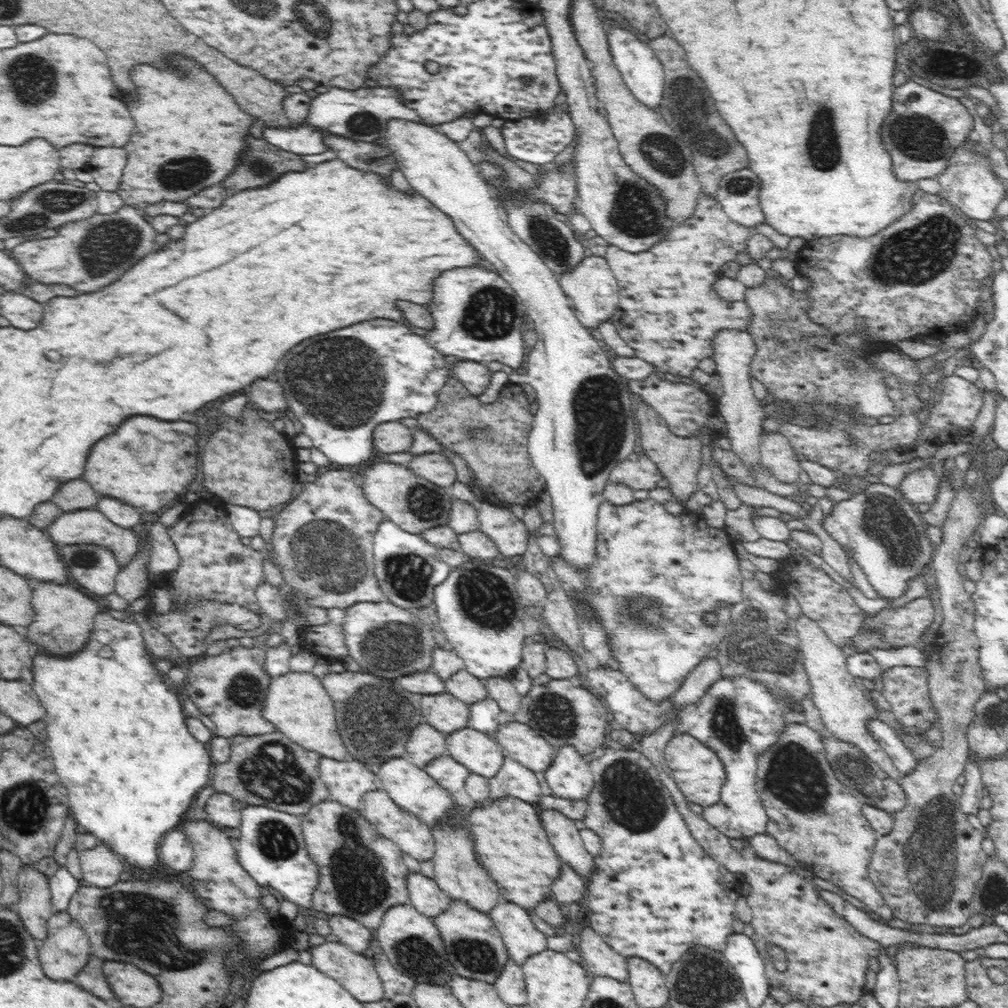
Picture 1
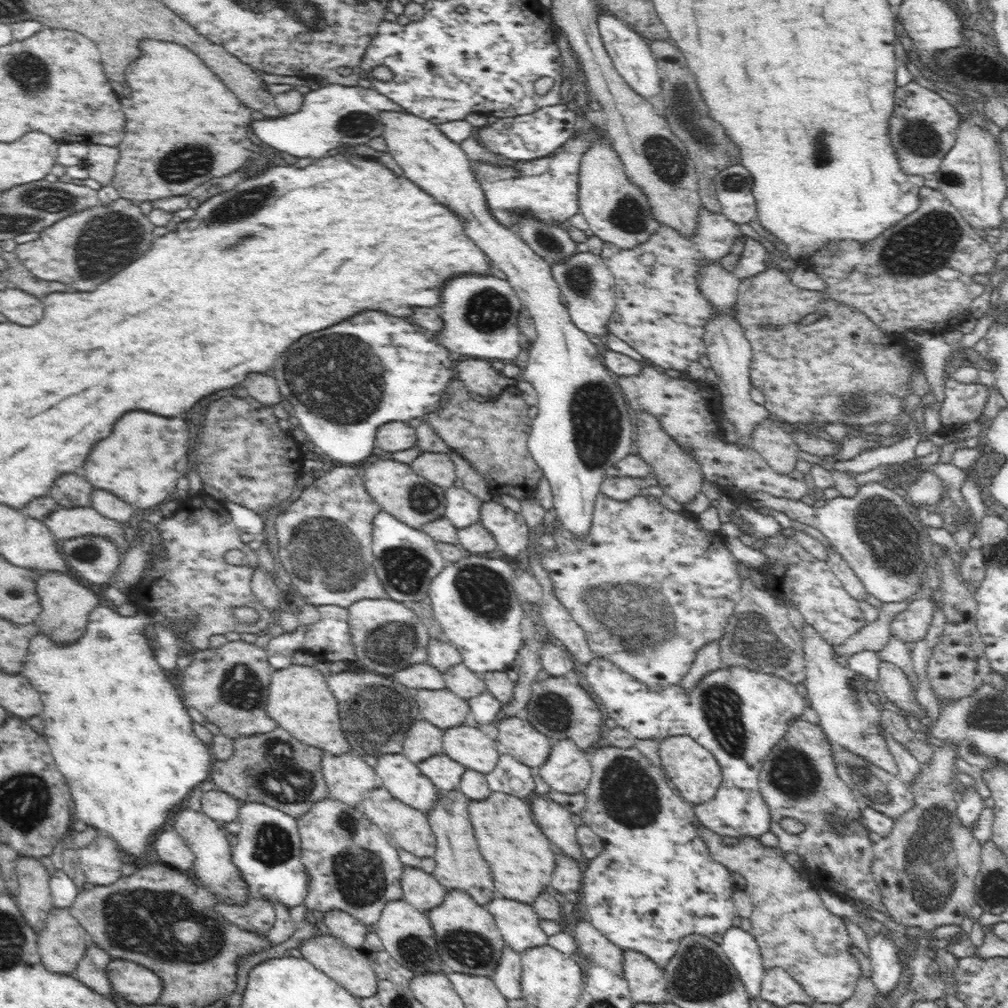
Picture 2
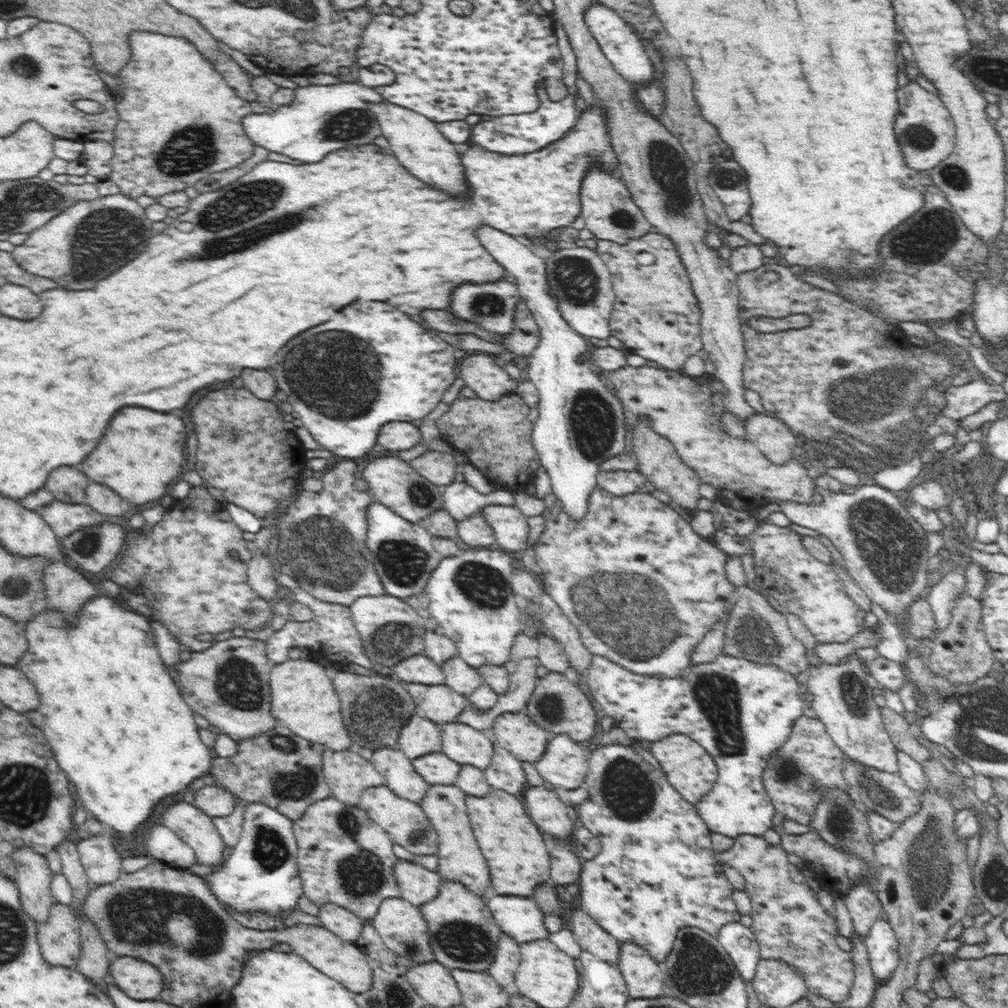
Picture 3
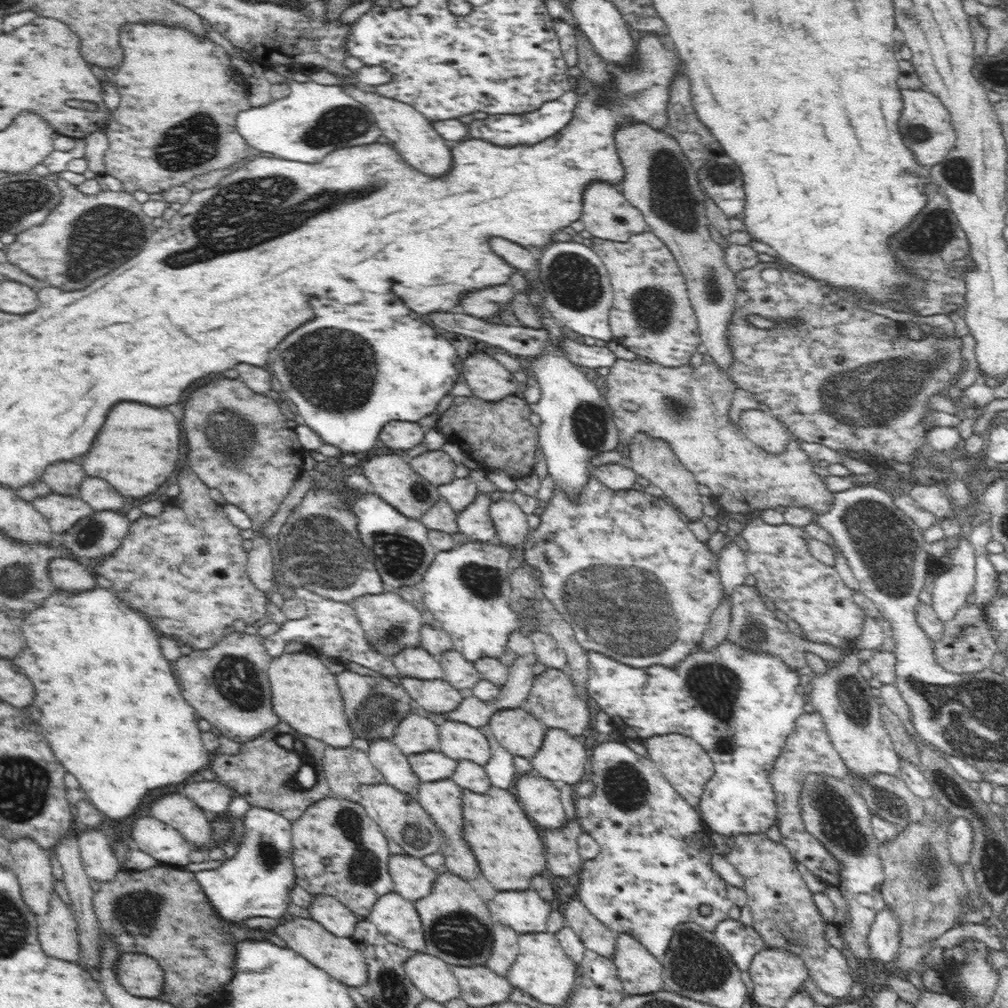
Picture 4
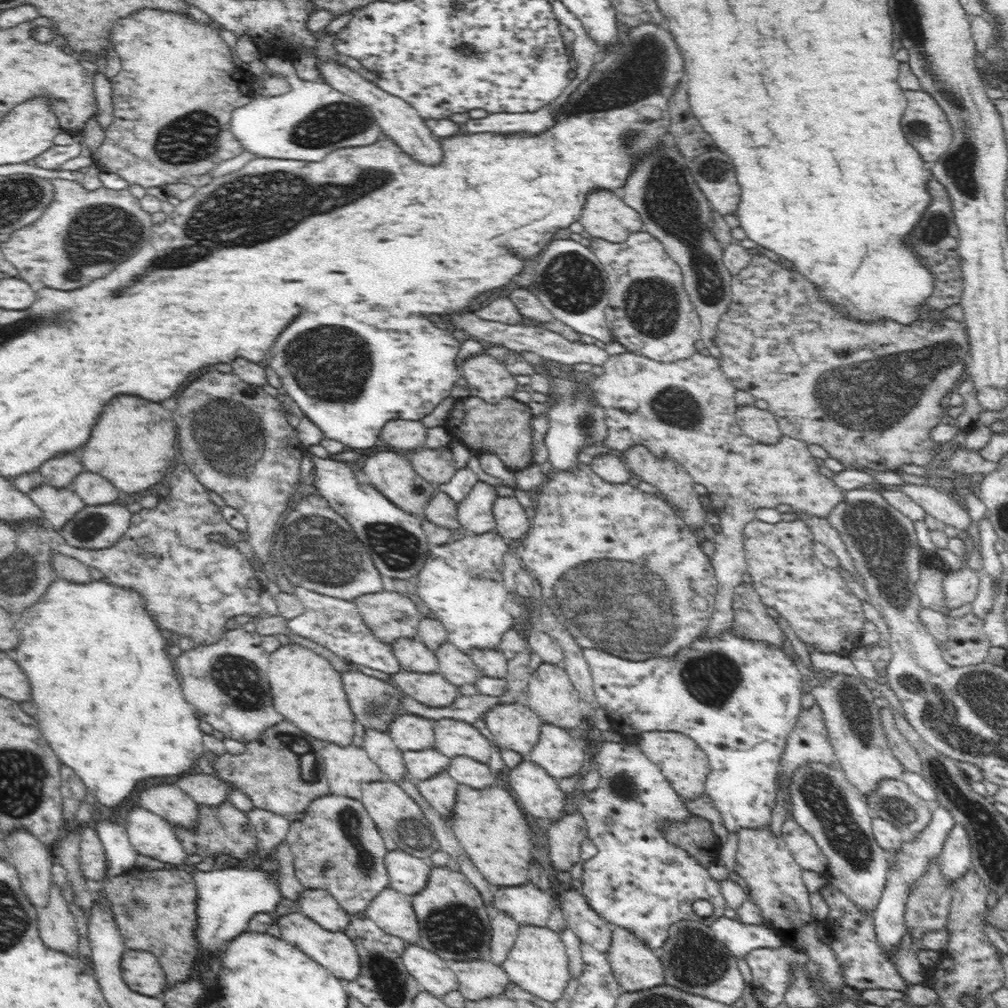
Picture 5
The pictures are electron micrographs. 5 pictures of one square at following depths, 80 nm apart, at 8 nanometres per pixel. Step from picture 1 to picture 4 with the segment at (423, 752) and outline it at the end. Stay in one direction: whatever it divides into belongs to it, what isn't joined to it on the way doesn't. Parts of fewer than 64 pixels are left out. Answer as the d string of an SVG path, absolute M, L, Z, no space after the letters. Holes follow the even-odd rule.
M411 713L397 724L392 742L406 756L438 751L439 728L432 720Z

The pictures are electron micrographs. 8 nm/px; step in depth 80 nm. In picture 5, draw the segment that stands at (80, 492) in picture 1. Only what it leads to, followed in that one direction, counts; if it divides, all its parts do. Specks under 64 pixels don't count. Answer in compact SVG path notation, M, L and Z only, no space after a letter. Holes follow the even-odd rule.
M76 452L72 454L64 454L58 458L52 458L44 461L39 466L39 471L46 478L46 483L55 488L72 489L73 478L84 471L84 465L79 461Z

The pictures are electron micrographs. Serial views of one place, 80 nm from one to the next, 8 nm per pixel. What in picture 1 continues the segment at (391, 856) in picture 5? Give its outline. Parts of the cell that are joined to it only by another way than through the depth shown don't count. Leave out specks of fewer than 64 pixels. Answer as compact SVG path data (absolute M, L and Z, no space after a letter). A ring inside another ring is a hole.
M410 872L407 878L408 897L411 906L430 918L441 914L450 906L451 899L435 880Z

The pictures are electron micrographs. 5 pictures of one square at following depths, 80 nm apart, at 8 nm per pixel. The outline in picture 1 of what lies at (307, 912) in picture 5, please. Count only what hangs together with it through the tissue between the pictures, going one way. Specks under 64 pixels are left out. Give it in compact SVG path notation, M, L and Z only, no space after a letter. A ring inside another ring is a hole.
M333 914L327 921L336 940L355 953L363 954L374 938L374 931L348 916Z

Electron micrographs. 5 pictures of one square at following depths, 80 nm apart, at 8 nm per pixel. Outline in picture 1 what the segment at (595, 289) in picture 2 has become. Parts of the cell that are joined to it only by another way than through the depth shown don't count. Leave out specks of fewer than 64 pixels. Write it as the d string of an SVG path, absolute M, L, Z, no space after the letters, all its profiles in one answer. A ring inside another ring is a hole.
M600 256L584 257L574 268L558 274L559 285L574 306L575 317L588 330L598 328L600 322L606 322L616 313L619 301L619 284L608 266L607 260Z

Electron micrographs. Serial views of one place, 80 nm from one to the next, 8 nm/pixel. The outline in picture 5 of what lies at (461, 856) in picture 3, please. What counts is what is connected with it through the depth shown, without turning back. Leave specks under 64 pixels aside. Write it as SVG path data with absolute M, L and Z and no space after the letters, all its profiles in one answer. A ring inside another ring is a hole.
M447 770L436 773L432 778L416 780L415 785L420 795L428 801L428 805L449 822L453 815L459 785L450 773Z

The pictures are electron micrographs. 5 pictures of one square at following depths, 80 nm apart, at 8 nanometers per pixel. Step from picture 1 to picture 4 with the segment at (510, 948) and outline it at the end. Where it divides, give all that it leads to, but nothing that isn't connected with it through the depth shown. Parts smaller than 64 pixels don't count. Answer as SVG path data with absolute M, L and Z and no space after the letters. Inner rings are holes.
M530 887L524 892L500 892L487 904L495 921L518 934L546 932L547 920L553 911Z

